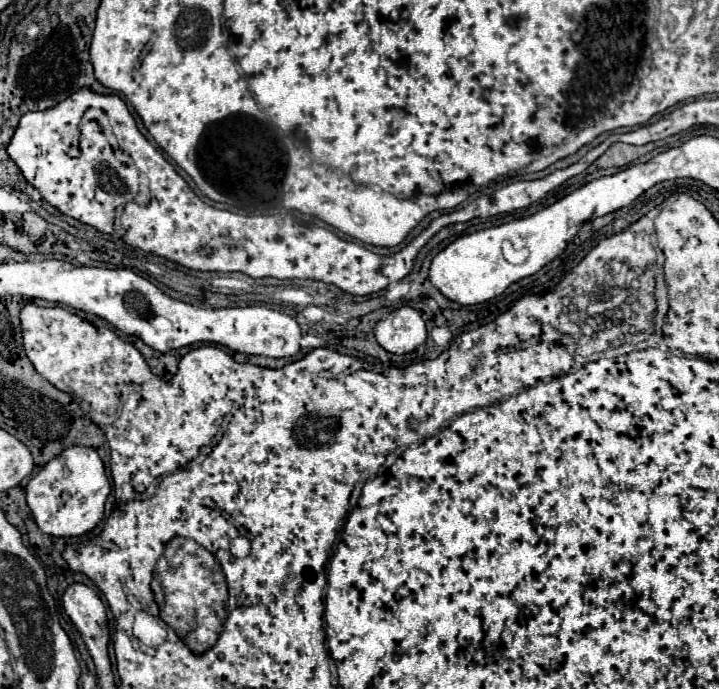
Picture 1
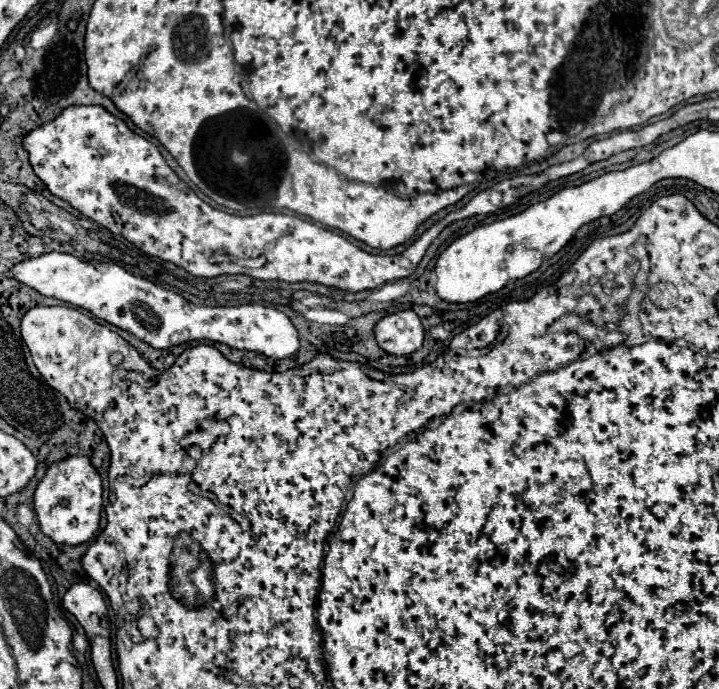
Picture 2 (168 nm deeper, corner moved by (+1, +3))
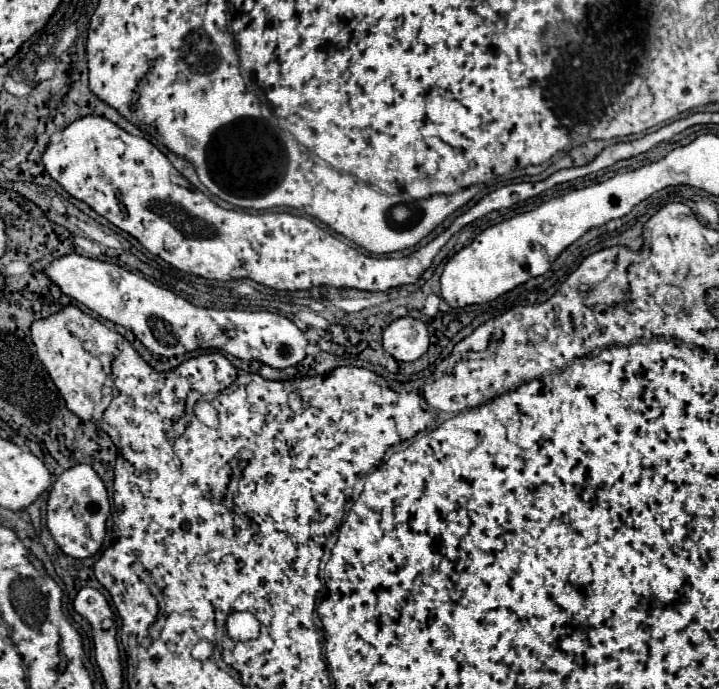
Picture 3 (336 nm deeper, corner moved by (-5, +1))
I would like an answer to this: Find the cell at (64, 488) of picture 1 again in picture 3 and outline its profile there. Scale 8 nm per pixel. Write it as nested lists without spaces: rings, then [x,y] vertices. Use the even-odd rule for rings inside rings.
[[[74,465],[74,469],[66,469],[66,473],[62,473],[56,479],[48,497],[46,525],[56,545],[68,557],[86,559],[100,551],[106,535],[108,515],[110,515],[108,491],[98,473],[90,465]]]

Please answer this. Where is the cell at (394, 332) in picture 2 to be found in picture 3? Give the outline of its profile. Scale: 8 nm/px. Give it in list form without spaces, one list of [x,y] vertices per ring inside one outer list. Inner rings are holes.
[[[402,317],[384,329],[384,349],[396,361],[416,361],[428,351],[428,329],[422,321]]]

